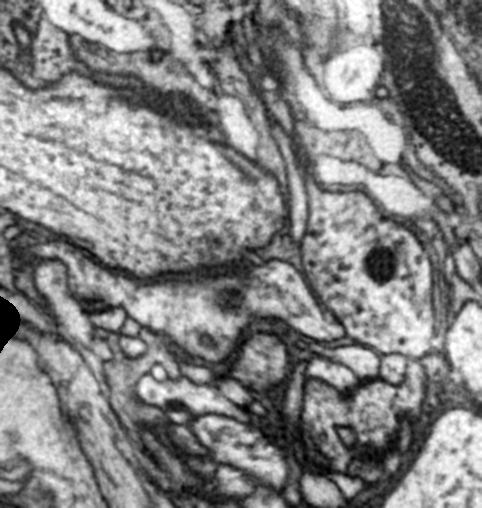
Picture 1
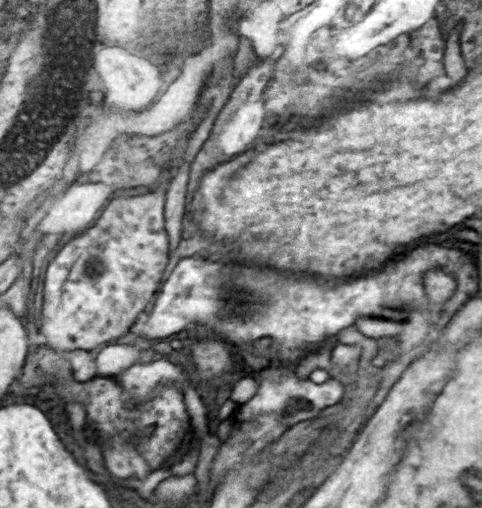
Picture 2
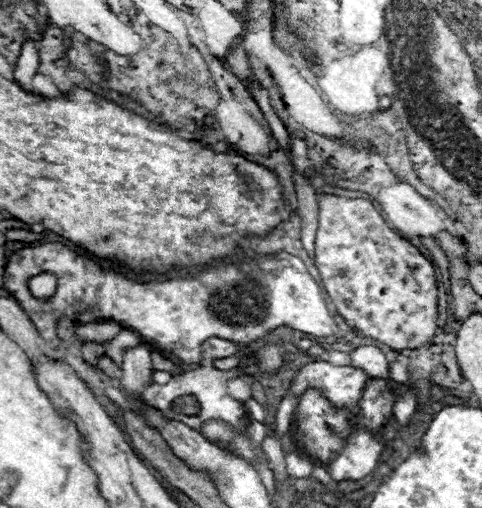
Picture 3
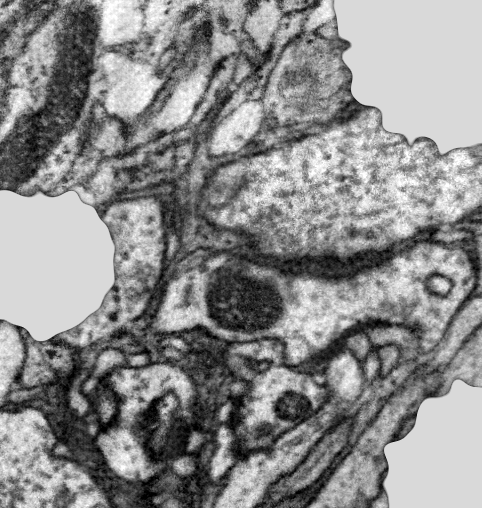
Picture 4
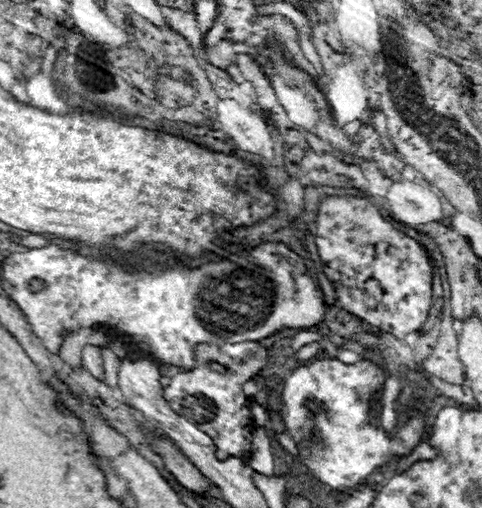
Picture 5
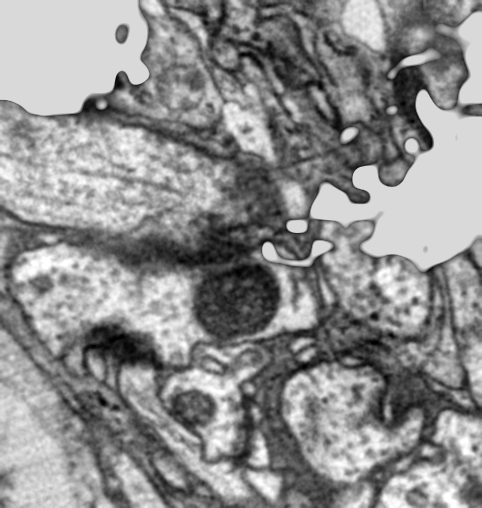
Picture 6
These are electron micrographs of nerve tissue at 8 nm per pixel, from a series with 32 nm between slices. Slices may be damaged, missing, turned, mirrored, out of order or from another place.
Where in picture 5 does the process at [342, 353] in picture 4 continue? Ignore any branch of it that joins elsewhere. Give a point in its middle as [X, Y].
[236, 480]

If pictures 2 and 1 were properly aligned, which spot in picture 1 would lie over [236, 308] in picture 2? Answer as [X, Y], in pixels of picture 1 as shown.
[231, 305]

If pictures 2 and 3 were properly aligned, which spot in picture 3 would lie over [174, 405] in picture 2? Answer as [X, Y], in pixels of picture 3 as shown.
[307, 405]

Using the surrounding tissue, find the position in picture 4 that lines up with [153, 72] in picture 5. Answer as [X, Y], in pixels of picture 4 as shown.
[321, 72]

